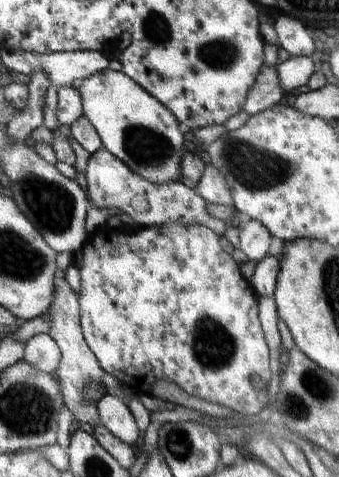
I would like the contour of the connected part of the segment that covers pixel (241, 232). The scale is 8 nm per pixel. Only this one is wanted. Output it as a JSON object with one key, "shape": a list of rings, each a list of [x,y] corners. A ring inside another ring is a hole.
{"shape":[[[255,219],[247,220],[239,224],[238,237],[240,248],[249,260],[259,262],[269,255],[269,246],[271,246],[271,233],[259,221]]]}

